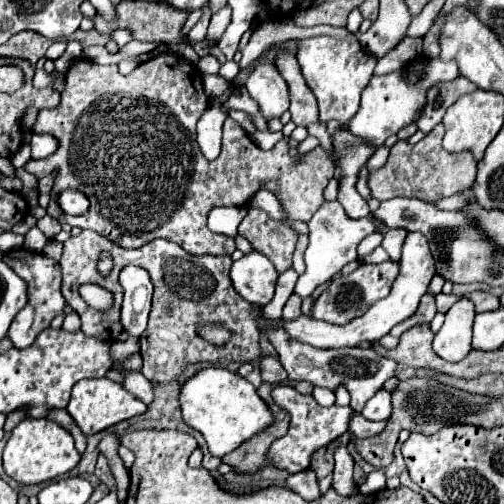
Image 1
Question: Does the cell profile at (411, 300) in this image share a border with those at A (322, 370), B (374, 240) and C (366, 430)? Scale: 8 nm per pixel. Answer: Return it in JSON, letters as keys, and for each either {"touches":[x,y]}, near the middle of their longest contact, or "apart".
{"A":{"touches":[309,344]},"B":"apart","C":"apart"}

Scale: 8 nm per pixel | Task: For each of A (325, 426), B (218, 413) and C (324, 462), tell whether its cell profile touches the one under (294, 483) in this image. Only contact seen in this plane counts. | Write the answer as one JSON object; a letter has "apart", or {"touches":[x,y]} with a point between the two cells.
{"A":{"touches":[300,471]},"B":"apart","C":{"touches":[314,472]}}

